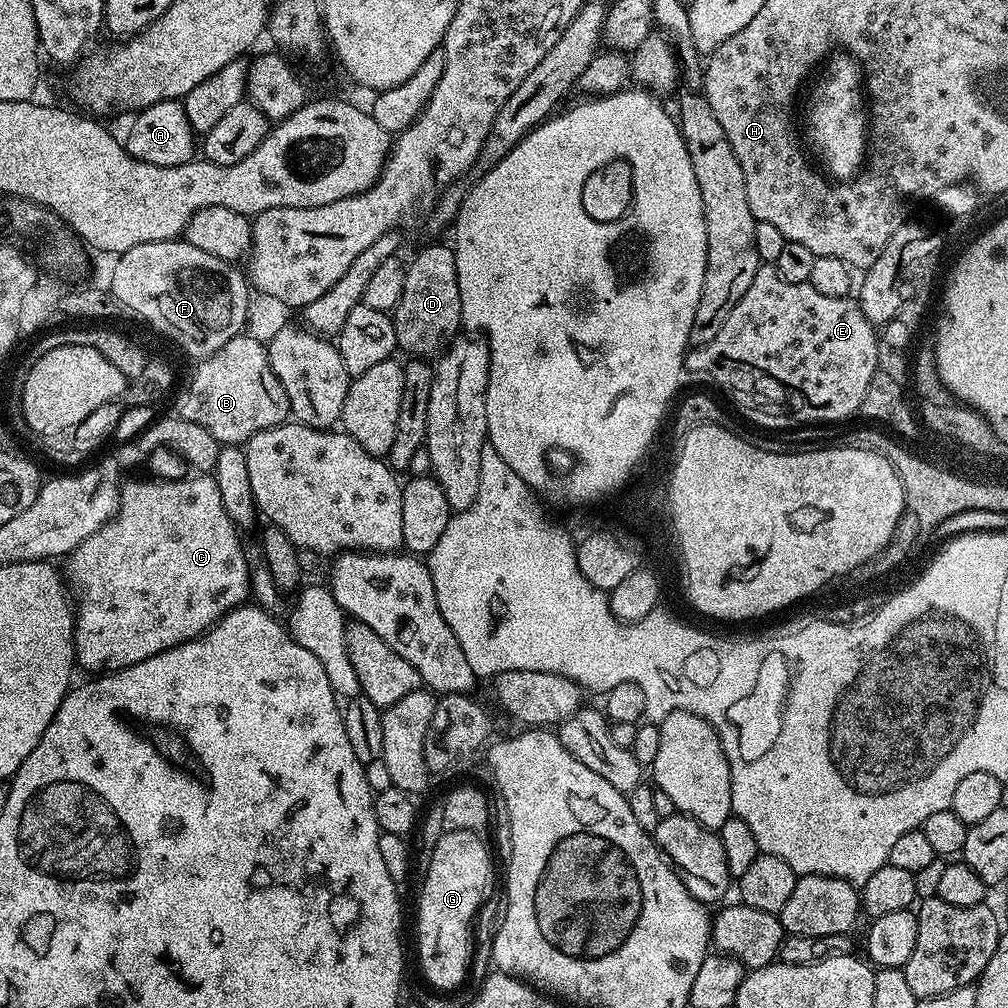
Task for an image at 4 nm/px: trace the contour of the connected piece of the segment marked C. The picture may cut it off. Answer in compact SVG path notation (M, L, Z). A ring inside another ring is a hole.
M192 474L189 480L144 480L141 484L125 483L120 490L120 508L115 516L108 520L86 542L82 542L66 557L68 572L66 584L74 597L74 615L76 617L76 662L88 674L107 674L121 672L123 668L134 666L138 662L146 662L146 658L154 658L154 654L162 654L162 650L170 650L187 640L213 628L227 612L241 607L244 599L249 599L252 587L252 572L248 568L248 556L244 553L244 544L240 541L237 525L232 523L226 514L226 506L222 506L222 497L218 486L211 475Z

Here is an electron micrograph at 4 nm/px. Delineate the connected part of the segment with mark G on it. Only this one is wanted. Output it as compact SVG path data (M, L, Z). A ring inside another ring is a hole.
M454 830L444 832L441 840L432 848L432 857L428 860L428 873L424 876L424 885L420 888L420 905L416 908L416 948L420 951L420 968L424 971L424 976L436 987L436 990L456 990L460 983L468 976L468 963L472 960L472 924L471 920L480 912L480 907L492 896L492 887L496 884L496 868L492 865L492 852L488 849L485 838L479 832L470 830Z

